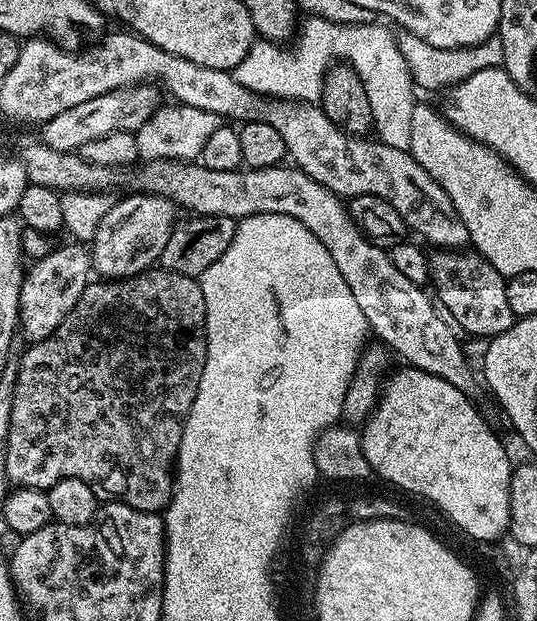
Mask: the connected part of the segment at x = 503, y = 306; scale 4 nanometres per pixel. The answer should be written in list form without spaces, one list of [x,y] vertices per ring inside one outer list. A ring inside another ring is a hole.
[[[443,249],[429,254],[429,282],[433,286],[436,301],[462,331],[465,329],[482,340],[499,336],[513,326],[515,319],[507,304],[506,281],[505,275],[491,268],[482,254]]]

